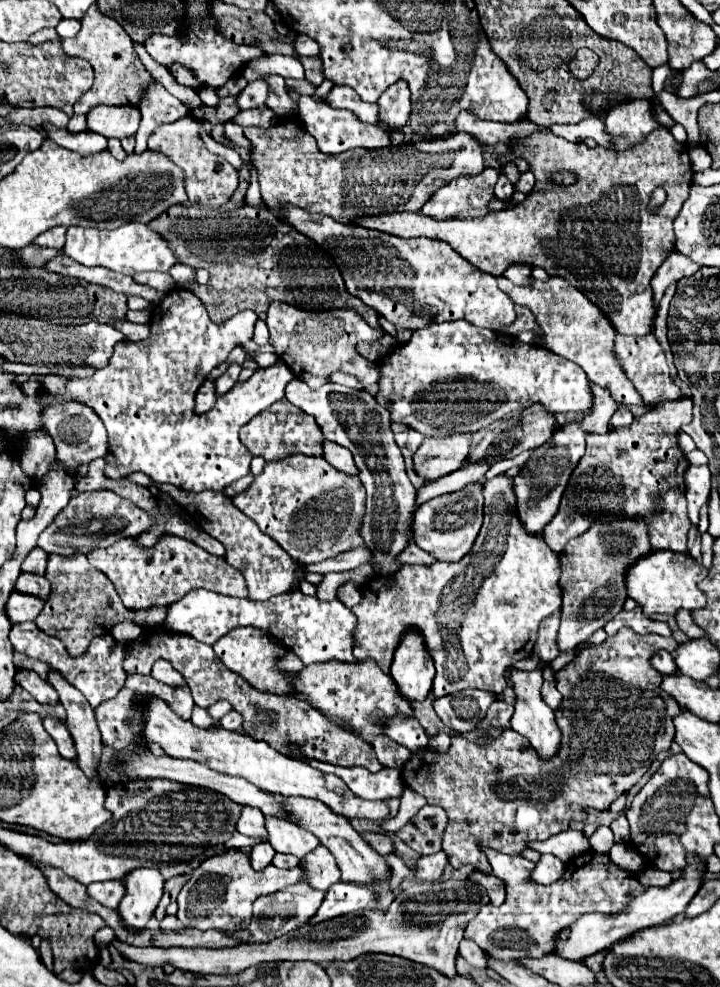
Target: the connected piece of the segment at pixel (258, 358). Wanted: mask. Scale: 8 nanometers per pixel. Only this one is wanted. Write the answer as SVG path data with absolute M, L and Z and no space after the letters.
M269 352L257 353L253 358L255 358L255 362L259 368L269 368L271 364L277 364L277 362L279 362L279 356Z

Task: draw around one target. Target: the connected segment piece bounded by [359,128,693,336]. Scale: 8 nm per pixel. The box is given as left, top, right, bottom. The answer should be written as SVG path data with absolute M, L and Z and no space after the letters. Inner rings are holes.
M659 128L659 130L653 130L639 146L633 146L631 152L627 154L615 154L613 150L607 150L603 146L595 146L595 148L589 148L585 146L583 142L569 142L569 140L563 140L559 136L553 136L551 132L543 132L543 134L535 134L535 138L527 138L527 142L515 142L515 146L511 146L511 150L519 156L519 146L533 146L535 144L535 154L531 154L531 172L535 174L537 178L537 184L535 188L531 190L531 194L525 198L525 202L513 206L513 208L507 208L507 210L499 210L499 212L491 212L483 218L467 218L467 220L459 220L459 218L453 218L453 220L435 220L435 218L429 218L429 216L423 216L423 214L381 214L379 218L363 218L363 224L365 228L371 228L371 230L379 230L379 232L385 232L385 234L393 234L393 236L401 236L401 238L413 238L413 236L427 236L427 238L435 238L435 240L443 240L447 244L451 244L463 258L467 258L473 266L479 266L479 270L483 272L489 272L489 274L503 274L503 270L511 264L511 262L523 262L523 264L531 264L531 266L541 266L547 270L547 274L555 274L555 276L563 276L567 280L571 280L571 284L581 290L583 294L587 294L587 298L591 298L613 322L613 326L617 328L619 334L627 334L627 336L643 336L643 334L649 334L651 330L651 324L653 324L653 318L655 318L655 306L651 302L651 286L649 286L649 280L651 280L651 274L655 274L655 270L663 264L663 260L667 258L667 252L673 250L673 220L675 220L675 214L679 212L679 206L687 200L687 194L689 194L689 186L691 186L691 178L693 178L693 168L691 168L691 160L689 160L689 154L687 154L687 146L677 142L673 138L673 134L669 132L669 128ZM555 172L573 172L577 176L577 182L575 184L569 184L569 186L561 186L553 180L553 174ZM655 188L665 188L667 192L667 200L655 210L651 212L649 210L649 200L651 200L651 194ZM545 240L557 240L561 242L561 246L543 246Z

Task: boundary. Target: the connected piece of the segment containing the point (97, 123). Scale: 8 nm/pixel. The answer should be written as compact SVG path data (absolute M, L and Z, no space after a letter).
M95 106L87 114L87 130L121 140L137 132L139 120L139 110L135 106Z

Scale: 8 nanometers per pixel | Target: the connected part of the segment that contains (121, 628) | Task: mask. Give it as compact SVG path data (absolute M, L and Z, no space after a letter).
M121 622L119 626L115 626L115 630L111 630L111 634L117 636L119 642L133 642L135 638L139 638L139 634L143 634L143 628L133 622Z

